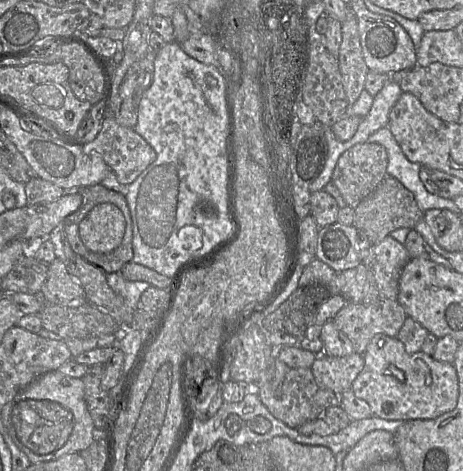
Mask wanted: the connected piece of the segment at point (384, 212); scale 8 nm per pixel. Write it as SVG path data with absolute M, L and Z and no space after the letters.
M386 175L381 183L354 209L353 226L363 231L372 245L382 241L396 229L414 228L424 218L424 212L418 206L414 194L390 175Z

